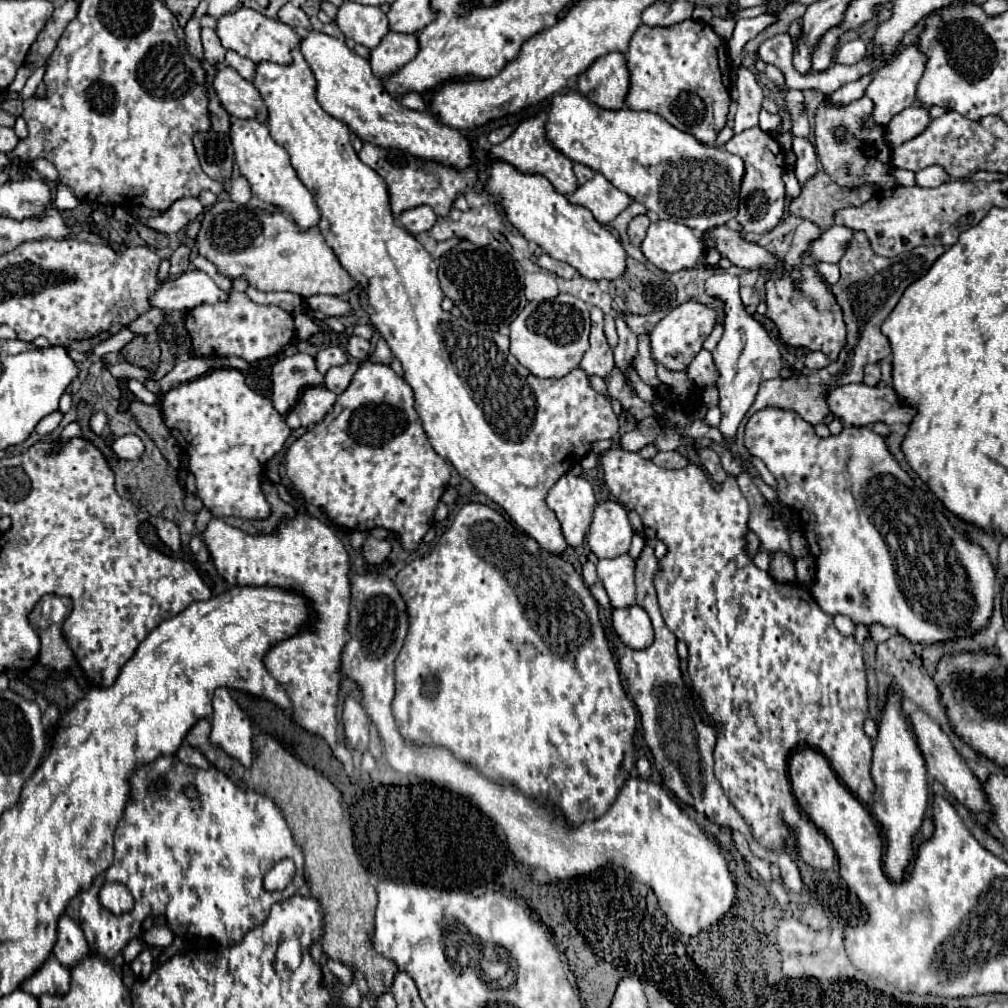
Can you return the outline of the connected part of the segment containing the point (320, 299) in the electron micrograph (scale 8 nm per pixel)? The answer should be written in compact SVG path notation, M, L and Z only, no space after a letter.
M309 296L305 298L305 304L311 310L319 310L325 316L343 316L351 312L351 304L337 298L337 296Z

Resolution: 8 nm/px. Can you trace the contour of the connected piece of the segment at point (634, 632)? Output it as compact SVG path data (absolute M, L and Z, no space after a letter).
M639 606L613 610L611 626L615 634L621 638L621 642L631 650L643 650L653 642L651 620Z

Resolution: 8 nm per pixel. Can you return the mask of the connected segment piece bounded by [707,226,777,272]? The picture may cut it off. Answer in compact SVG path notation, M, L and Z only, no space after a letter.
M717 226L707 240L713 242L713 246L721 252L721 256L729 258L731 264L749 268L749 270L761 270L765 268L771 272L771 268L777 264L777 258L769 254L765 248L745 240L743 234L729 230L727 226Z

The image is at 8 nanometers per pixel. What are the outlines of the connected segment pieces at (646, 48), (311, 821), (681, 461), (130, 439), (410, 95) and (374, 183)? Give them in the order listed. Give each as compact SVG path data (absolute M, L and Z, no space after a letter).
M683 20L673 26L645 26L641 24L633 34L627 50L627 66L631 72L631 88L627 94L625 104L631 110L647 110L661 114L667 122L693 134L697 140L705 144L715 144L717 134L725 128L727 114L729 114L729 88L731 88L731 70L729 70L729 56L725 54L723 40L713 32L713 28L705 22L697 20Z
M199 720L187 734L187 742L201 750L215 768L223 770L229 774L229 778L237 784L243 786L247 790L253 790L257 794L265 794L267 798L271 798L275 802L275 806L281 810L281 814L285 816L291 834L295 838L295 842L301 846L303 856L305 856L305 880L311 888L311 896L315 900L321 902L321 908L325 912L325 932L321 938L321 946L325 950L325 954L331 960L343 962L353 966L353 970L361 972L367 978L369 984L369 992L377 998L383 992L389 992L391 984L393 984L393 976L397 974L397 964L389 962L387 958L381 958L381 954L377 954L373 950L373 918L375 918L375 908L377 908L377 892L375 888L369 884L369 876L367 870L363 868L363 864L357 858L355 846L353 846L353 826L351 826L351 818L347 812L347 806L341 800L341 792L317 770L305 766L299 758L295 758L291 752L287 752L275 738L271 738L269 734L259 734L253 738L253 766L249 770L245 770L239 762L235 762L233 758L225 760L223 752L219 748L213 748L209 742L209 720Z
M659 452L653 462L661 468L685 468L689 464L689 460L679 452Z
M127 434L117 438L111 448L120 459L125 460L137 460L137 458L141 458L141 454L145 450L141 438L137 438L135 434Z
M407 92L407 94L399 96L399 102L411 110L425 110L425 100L419 92Z
M293 50L293 64L289 66L273 62L257 64L253 84L269 110L267 126L271 138L289 152L299 180L311 190L321 210L319 230L325 242L331 246L347 274L359 284L363 310L403 366L403 378L413 388L415 410L433 450L449 460L479 492L499 504L517 526L539 542L541 548L553 554L563 554L567 542L555 514L545 506L545 494L571 468L575 458L577 462L583 460L591 450L591 442L617 436L619 420L611 404L589 386L589 376L581 368L571 370L563 378L541 380L521 366L509 352L509 336L479 330L463 316L457 318L441 308L443 292L439 288L435 260L413 234L395 224L385 180L359 160L351 146L349 128L319 106L315 98L317 80L299 50Z

